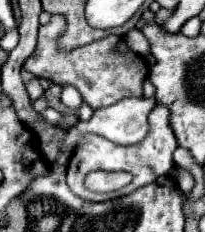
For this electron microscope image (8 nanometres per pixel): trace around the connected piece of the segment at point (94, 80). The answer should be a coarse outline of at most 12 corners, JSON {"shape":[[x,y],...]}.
{"shape":[[63,16],[23,65],[75,86],[93,110],[143,96],[149,72],[123,36],[65,52]]}

